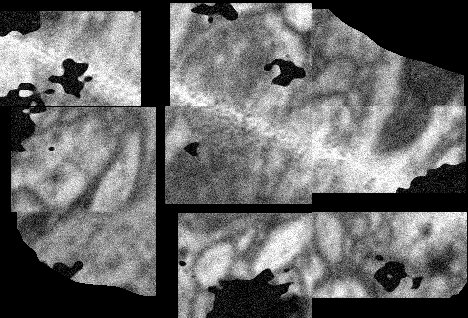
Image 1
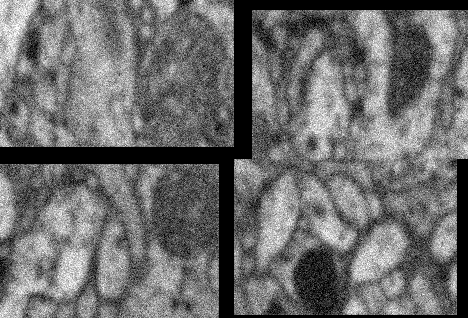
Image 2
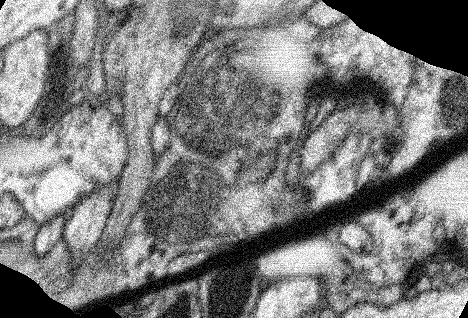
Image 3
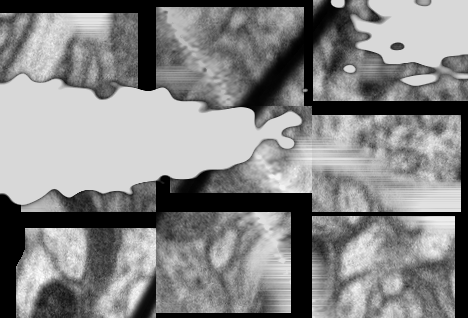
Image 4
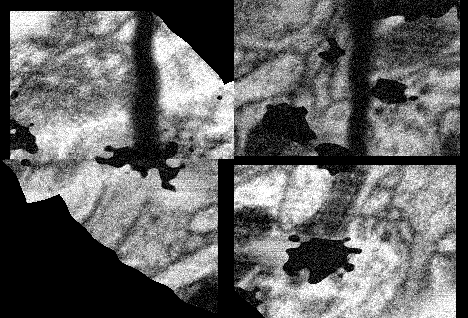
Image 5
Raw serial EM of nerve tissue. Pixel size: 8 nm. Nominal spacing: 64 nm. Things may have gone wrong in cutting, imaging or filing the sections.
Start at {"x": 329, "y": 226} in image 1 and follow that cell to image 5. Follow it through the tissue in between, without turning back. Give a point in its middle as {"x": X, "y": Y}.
{"x": 339, "y": 122}

